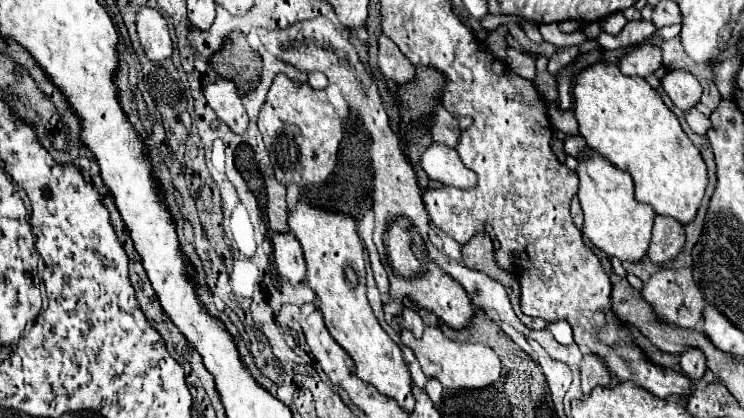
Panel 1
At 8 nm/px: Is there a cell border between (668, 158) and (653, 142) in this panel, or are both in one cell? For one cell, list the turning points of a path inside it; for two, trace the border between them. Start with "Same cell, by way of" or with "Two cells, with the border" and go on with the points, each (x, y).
Same cell, by way of (667, 154)

